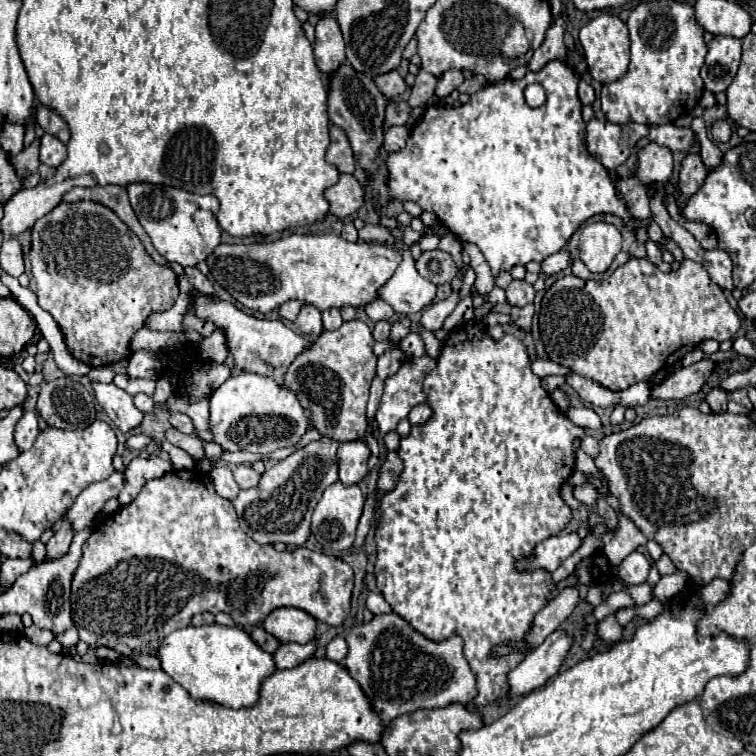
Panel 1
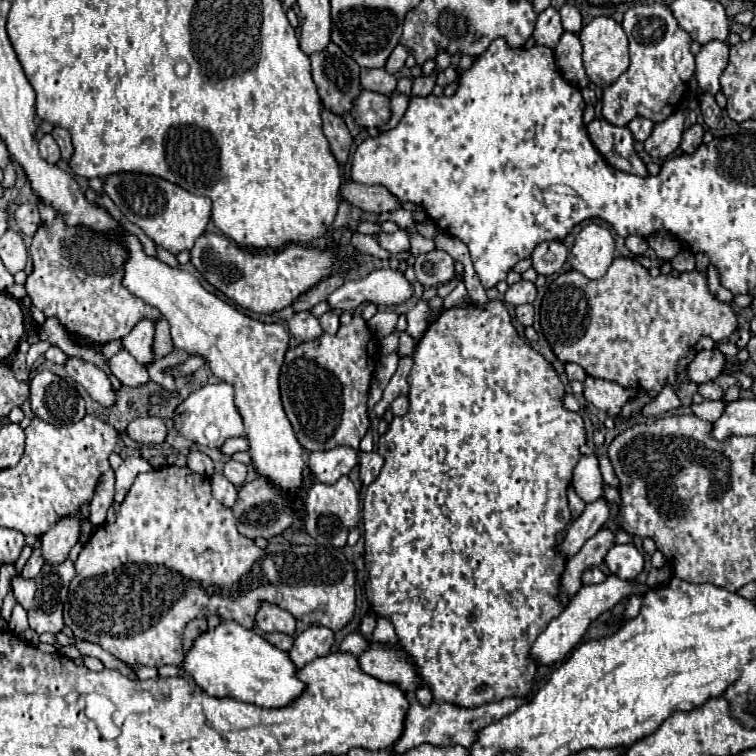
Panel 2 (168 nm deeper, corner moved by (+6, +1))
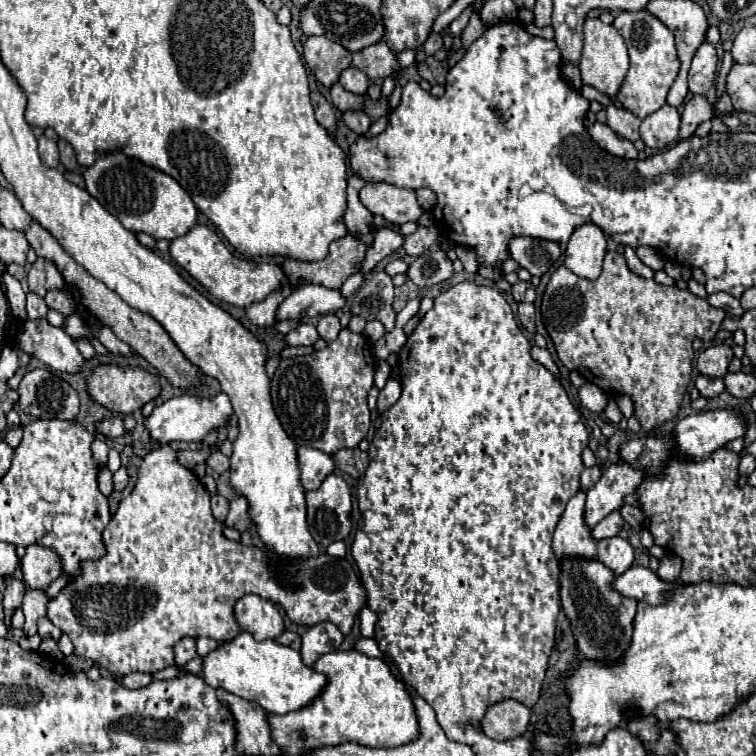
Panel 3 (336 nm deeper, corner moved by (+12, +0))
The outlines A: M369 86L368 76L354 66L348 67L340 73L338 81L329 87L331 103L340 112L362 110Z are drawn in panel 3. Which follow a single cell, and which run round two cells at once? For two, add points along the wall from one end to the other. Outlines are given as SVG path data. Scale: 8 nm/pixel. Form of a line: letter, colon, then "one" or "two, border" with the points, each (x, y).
A: two, border (337, 82), (347, 91), (363, 96)

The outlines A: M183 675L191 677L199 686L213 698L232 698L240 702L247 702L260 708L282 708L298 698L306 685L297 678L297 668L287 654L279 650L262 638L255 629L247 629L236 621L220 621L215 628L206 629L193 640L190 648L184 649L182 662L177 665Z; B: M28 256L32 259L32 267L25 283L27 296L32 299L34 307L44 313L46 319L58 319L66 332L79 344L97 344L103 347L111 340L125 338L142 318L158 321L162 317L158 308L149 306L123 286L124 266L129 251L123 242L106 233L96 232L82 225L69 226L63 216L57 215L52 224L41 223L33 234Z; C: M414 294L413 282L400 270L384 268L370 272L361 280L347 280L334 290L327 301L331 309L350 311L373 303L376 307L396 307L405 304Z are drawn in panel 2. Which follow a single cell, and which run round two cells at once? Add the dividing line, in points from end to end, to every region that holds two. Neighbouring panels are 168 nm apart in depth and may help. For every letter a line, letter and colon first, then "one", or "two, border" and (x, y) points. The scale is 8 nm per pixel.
A: one
B: one
C: one

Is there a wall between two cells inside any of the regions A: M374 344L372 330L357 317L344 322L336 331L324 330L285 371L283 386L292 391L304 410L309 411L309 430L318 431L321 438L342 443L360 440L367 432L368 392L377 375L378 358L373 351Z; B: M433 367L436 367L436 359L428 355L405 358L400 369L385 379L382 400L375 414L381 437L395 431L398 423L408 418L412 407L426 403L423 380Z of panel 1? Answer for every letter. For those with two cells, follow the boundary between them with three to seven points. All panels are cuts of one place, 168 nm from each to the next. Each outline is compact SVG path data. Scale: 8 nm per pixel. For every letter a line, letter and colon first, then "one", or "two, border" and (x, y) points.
A: one
B: one

